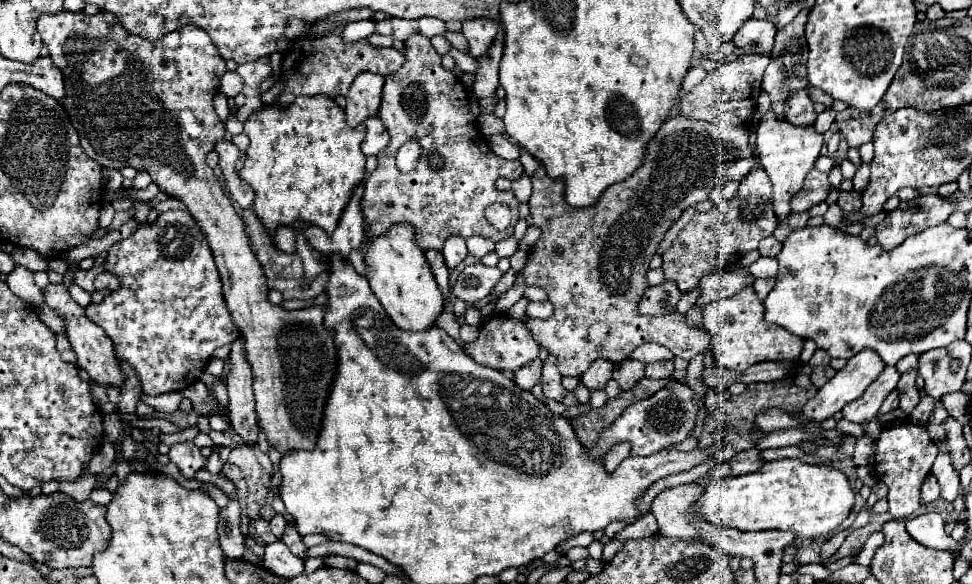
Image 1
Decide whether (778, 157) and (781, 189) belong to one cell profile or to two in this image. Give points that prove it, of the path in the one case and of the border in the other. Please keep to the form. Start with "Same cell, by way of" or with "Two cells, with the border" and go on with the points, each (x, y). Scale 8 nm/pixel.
Same cell, by way of (775, 173)

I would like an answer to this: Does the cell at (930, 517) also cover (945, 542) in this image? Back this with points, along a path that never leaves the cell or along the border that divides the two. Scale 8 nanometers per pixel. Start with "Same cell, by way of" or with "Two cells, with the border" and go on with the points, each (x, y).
Same cell, by way of (936, 528)

